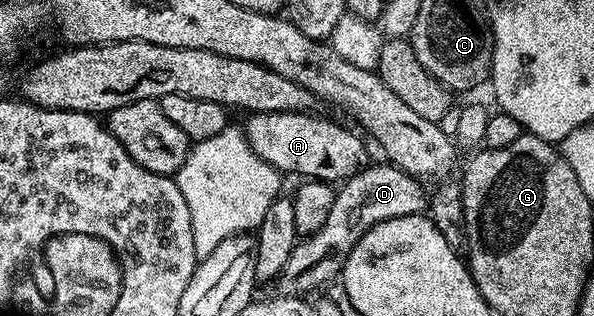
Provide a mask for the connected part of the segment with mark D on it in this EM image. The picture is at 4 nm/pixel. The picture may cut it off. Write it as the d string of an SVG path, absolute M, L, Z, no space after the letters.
M381 162L378 168L366 167L355 176L350 176L336 189L335 206L323 224L323 230L306 237L293 247L287 266L275 281L276 295L281 298L305 298L316 288L329 284L340 277L345 263L355 246L365 234L377 224L395 218L415 216L427 208L427 192L418 181L403 170L388 162Z

